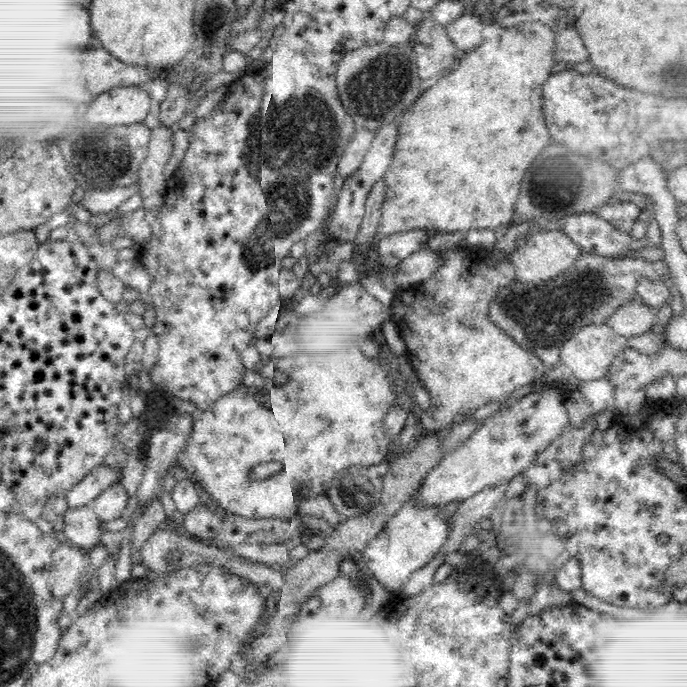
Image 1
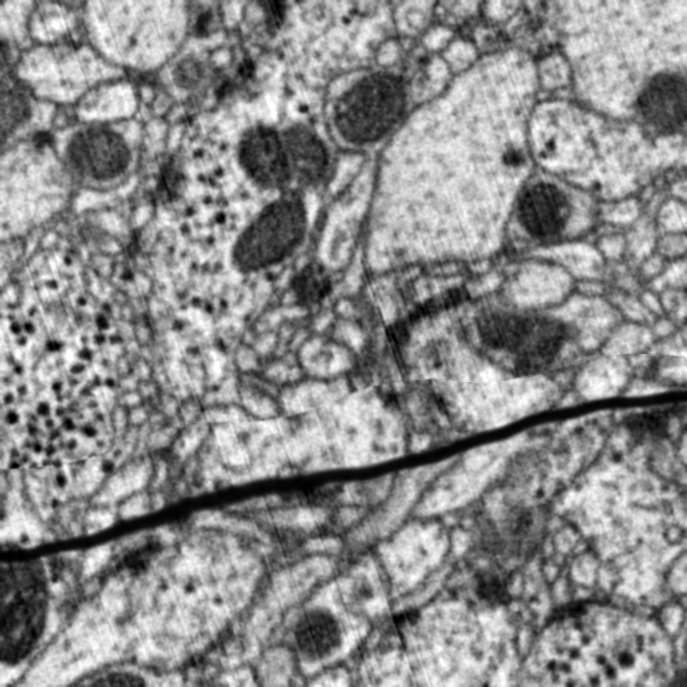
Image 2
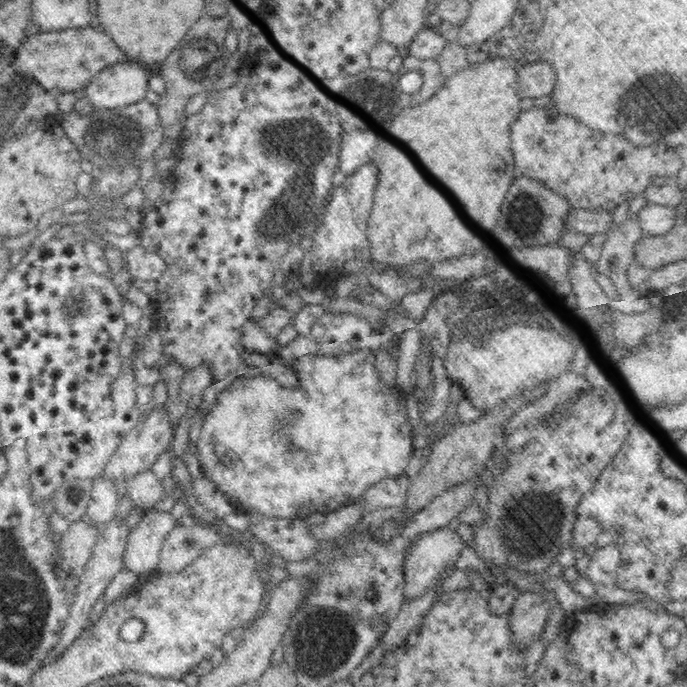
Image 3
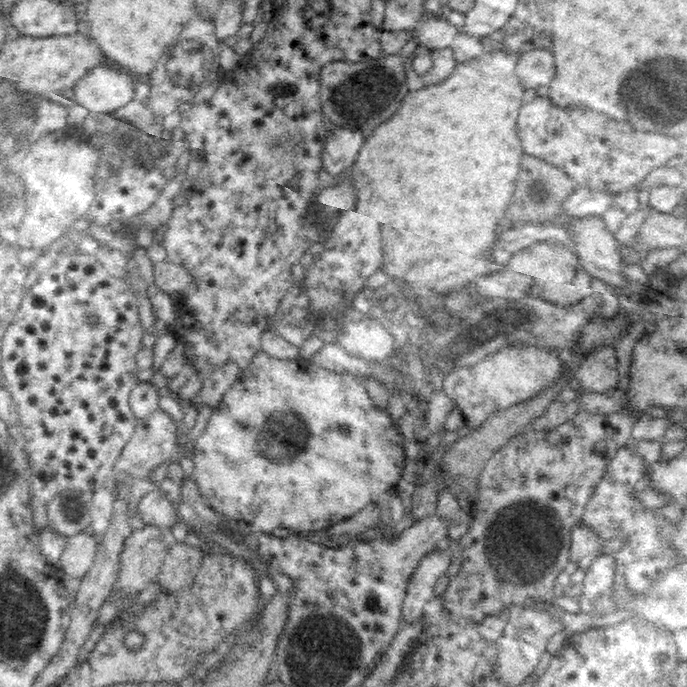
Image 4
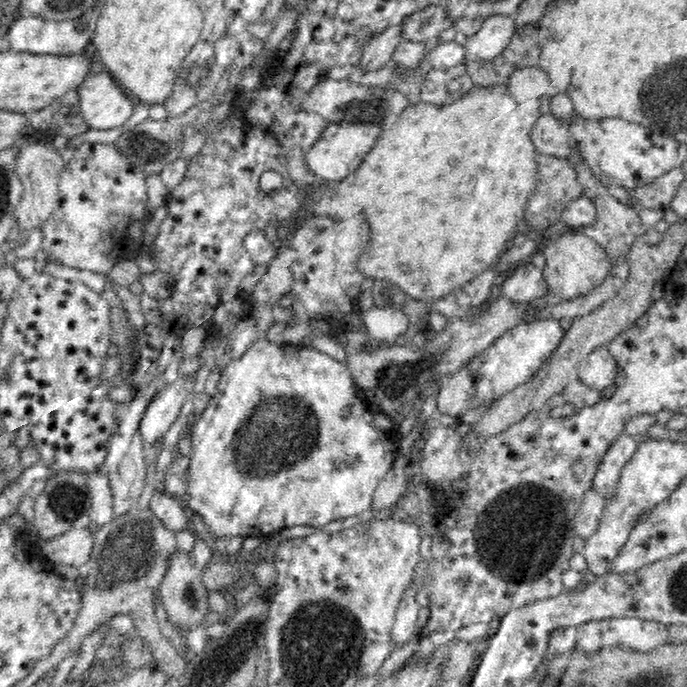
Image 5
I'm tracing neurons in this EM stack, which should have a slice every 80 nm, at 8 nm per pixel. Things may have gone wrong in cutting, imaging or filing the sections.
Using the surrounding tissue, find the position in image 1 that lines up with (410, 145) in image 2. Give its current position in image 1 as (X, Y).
(421, 122)

